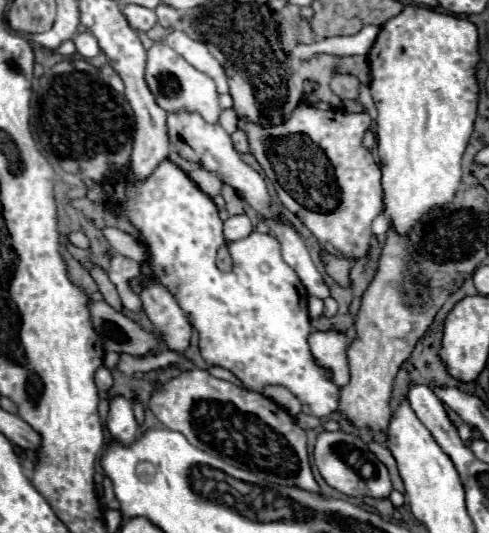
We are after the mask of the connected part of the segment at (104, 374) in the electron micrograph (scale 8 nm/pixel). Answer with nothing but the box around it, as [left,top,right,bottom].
[94,366,112,394]

